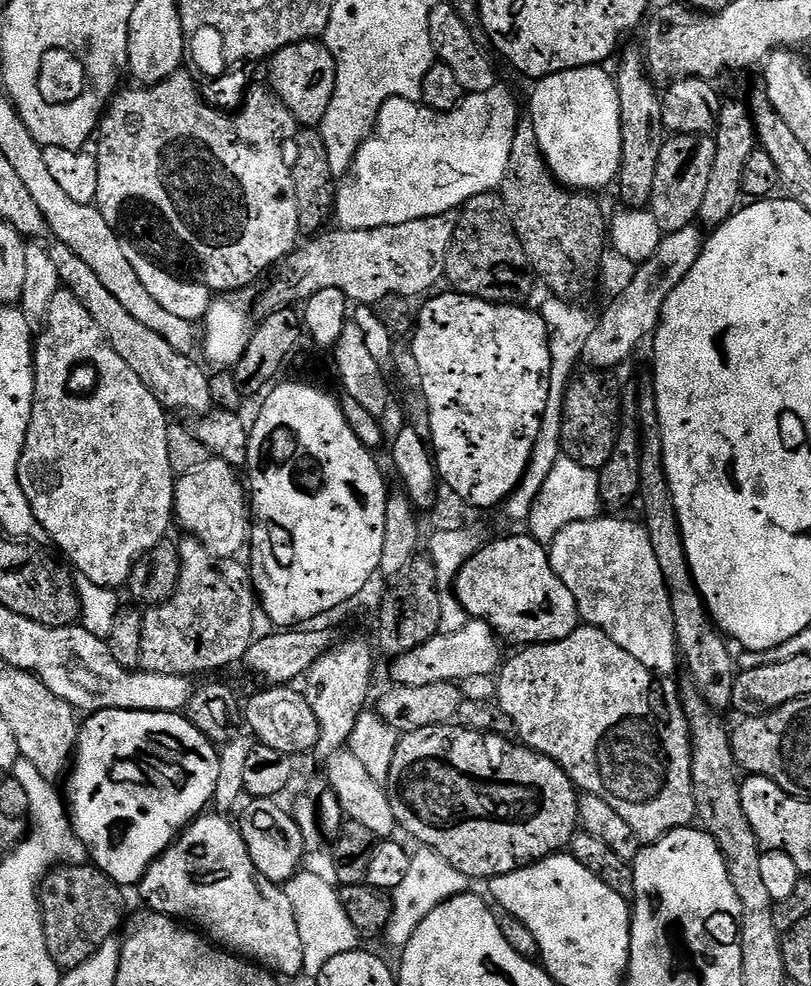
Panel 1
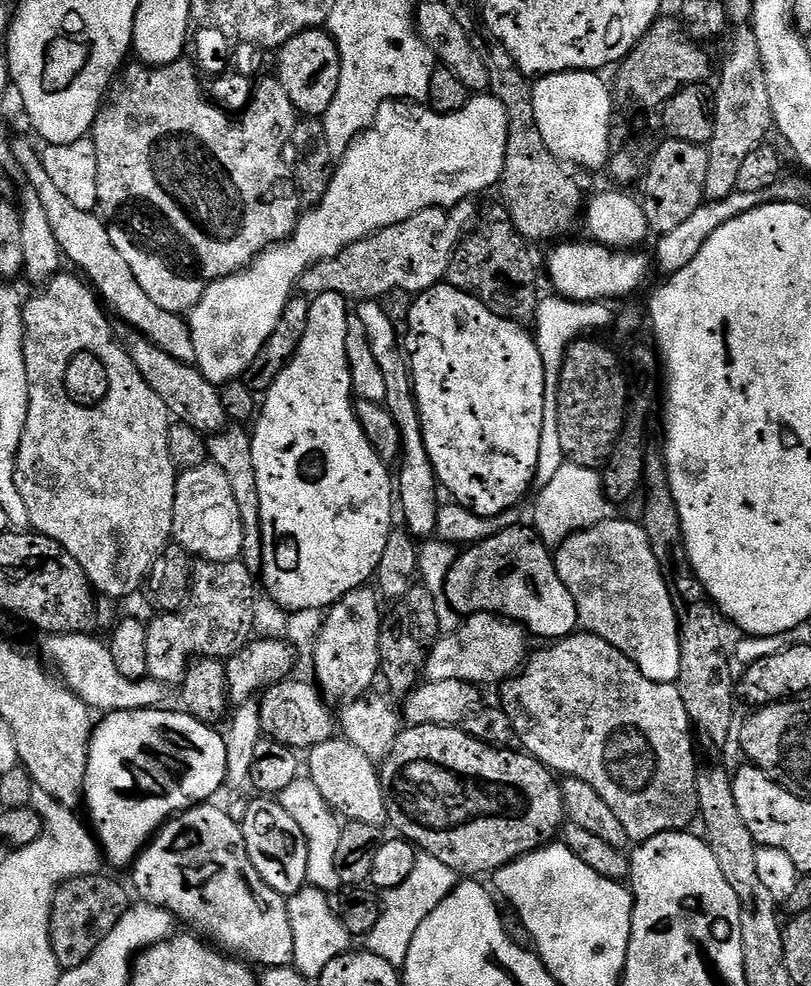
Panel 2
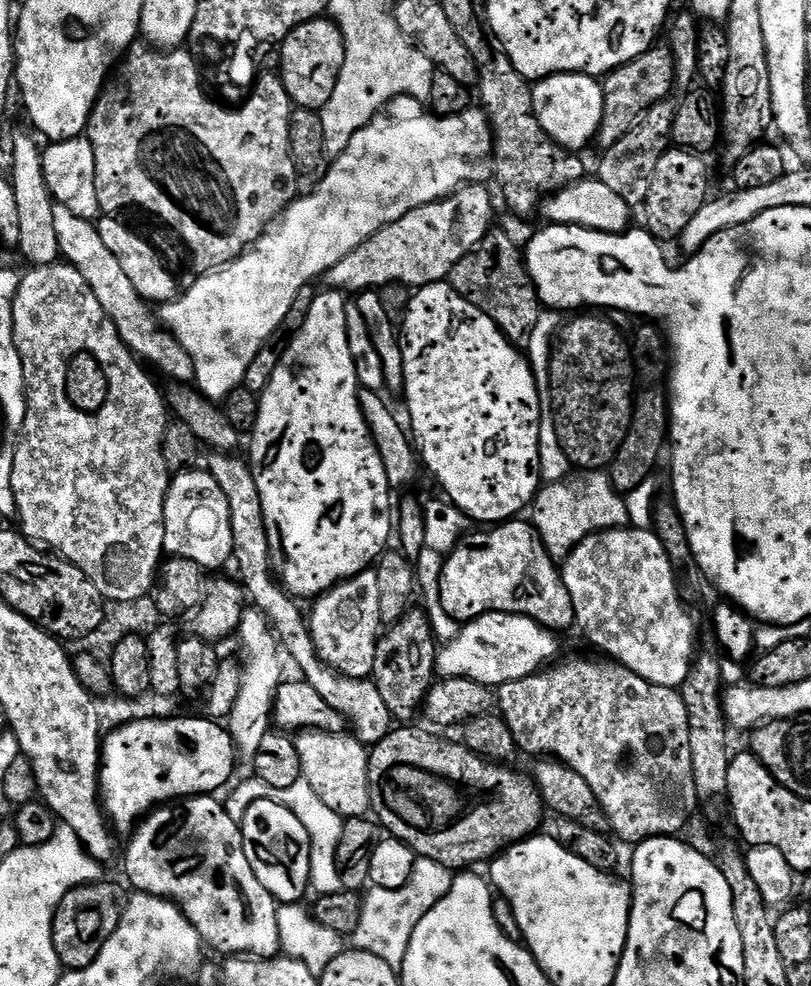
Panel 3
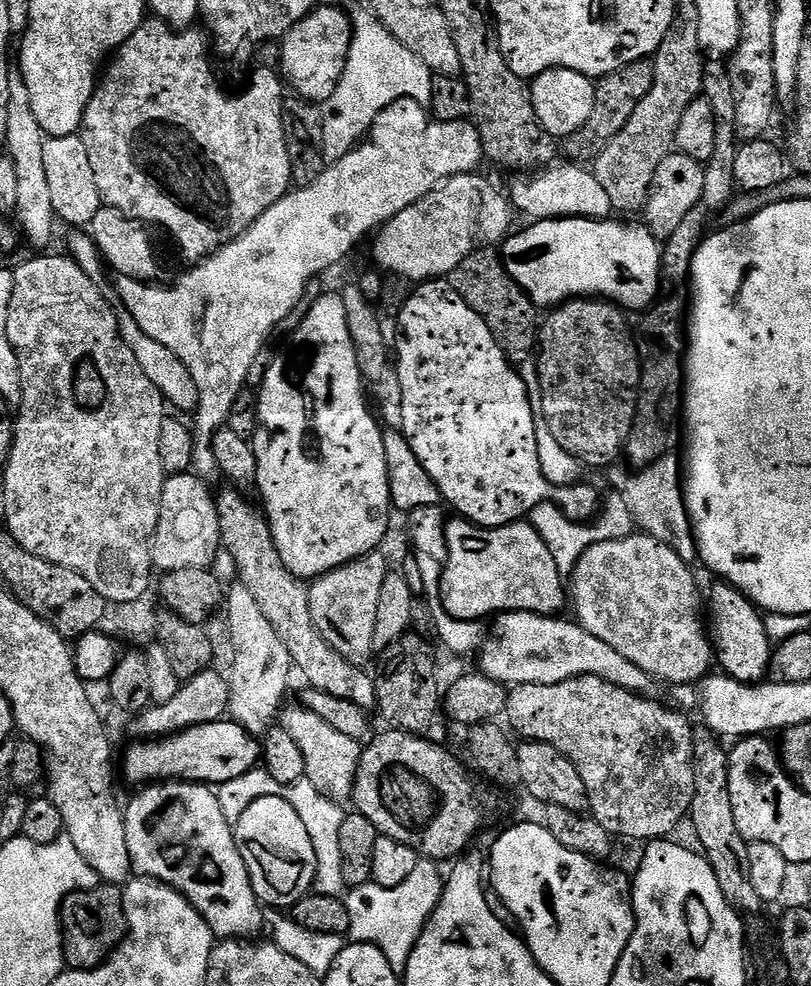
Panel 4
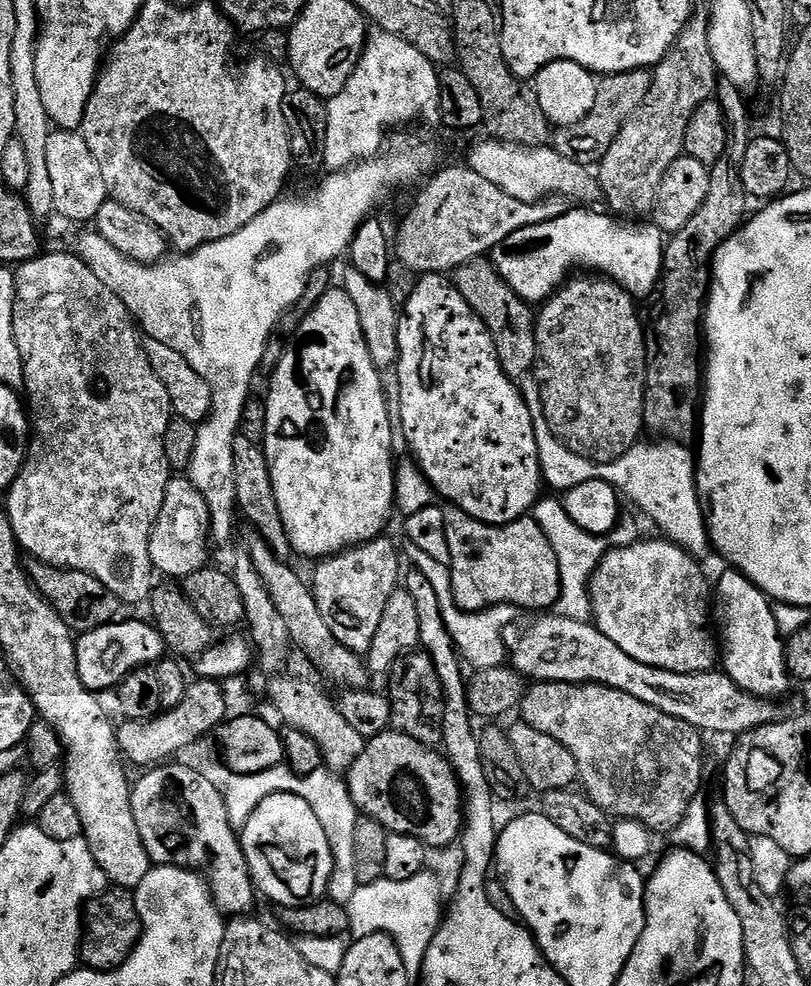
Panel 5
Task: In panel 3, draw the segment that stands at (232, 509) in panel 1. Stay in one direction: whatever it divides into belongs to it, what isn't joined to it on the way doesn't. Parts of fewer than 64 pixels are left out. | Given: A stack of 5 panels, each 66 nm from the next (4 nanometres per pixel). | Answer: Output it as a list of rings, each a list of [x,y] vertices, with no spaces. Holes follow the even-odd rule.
[[[196,470],[178,472],[171,477],[164,507],[164,551],[168,556],[181,556],[194,562],[202,570],[208,567],[220,568],[233,559],[234,530],[230,530],[230,504],[226,502],[226,494],[222,494],[218,482],[209,479],[206,486],[200,488],[200,476]]]

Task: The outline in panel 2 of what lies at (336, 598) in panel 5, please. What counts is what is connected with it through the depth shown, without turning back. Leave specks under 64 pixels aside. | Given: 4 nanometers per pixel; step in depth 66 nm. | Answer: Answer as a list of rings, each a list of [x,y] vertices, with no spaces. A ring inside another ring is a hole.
[[[365,586],[347,592],[338,603],[325,611],[324,625],[313,654],[315,683],[325,701],[359,700],[373,691],[372,683],[381,675],[378,638],[382,607],[379,603],[381,601],[378,599],[377,589]]]

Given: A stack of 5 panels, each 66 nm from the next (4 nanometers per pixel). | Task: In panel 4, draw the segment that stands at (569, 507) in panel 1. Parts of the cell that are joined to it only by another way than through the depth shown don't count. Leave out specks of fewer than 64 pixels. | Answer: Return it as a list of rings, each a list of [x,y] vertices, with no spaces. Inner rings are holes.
[[[616,492],[616,494],[605,497],[602,504],[602,516],[603,514],[604,518],[599,517],[591,524],[581,524],[565,518],[560,508],[548,500],[541,501],[541,504],[529,513],[529,523],[546,542],[547,549],[550,550],[551,557],[554,558],[555,566],[557,566],[562,578],[569,577],[574,573],[582,553],[591,545],[600,541],[617,540],[633,533],[634,521],[629,512],[629,507],[626,506],[623,493]]]

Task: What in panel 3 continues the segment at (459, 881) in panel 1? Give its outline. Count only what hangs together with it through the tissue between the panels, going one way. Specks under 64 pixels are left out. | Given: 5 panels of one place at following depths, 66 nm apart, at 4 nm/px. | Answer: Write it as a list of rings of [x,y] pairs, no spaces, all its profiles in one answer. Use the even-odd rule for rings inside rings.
[[[418,858],[410,866],[409,881],[401,887],[369,887],[362,896],[360,921],[358,930],[351,934],[351,947],[357,952],[374,954],[374,958],[382,958],[386,966],[399,970],[406,958],[410,938],[414,938],[414,930],[418,930],[418,922],[422,922],[422,918],[426,918],[426,914],[430,914],[430,910],[434,910],[442,898],[446,898],[453,879],[453,869],[433,860]]]

